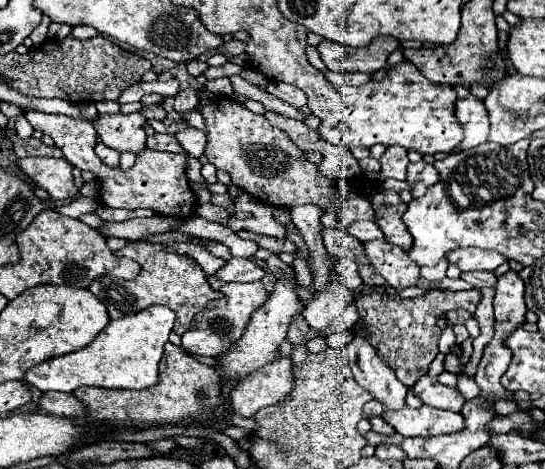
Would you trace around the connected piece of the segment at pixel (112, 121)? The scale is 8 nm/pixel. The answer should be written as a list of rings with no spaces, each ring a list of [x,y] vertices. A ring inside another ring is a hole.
[[[116,113],[116,115],[100,115],[94,123],[98,135],[102,137],[104,145],[116,149],[116,151],[130,151],[140,153],[146,147],[146,133],[142,125],[146,123],[146,117],[142,113]]]

